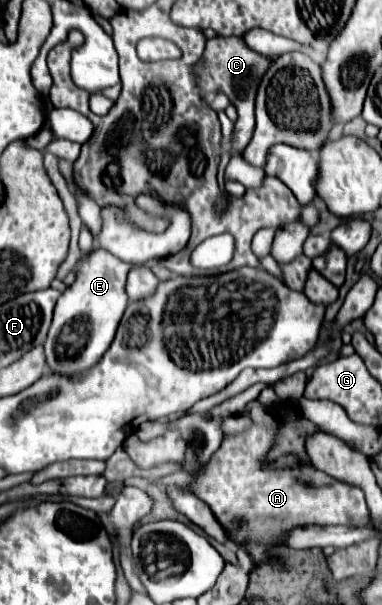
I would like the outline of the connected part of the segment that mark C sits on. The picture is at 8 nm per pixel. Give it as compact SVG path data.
M214 37L208 39L206 49L204 49L204 63L196 65L194 71L198 75L198 87L202 97L206 99L208 93L224 91L230 99L230 103L238 109L238 119L234 123L232 131L232 149L230 155L240 155L248 141L252 139L254 131L254 97L256 97L256 87L258 81L262 79L262 73L266 71L266 65L270 63L266 57L254 53L242 37Z

